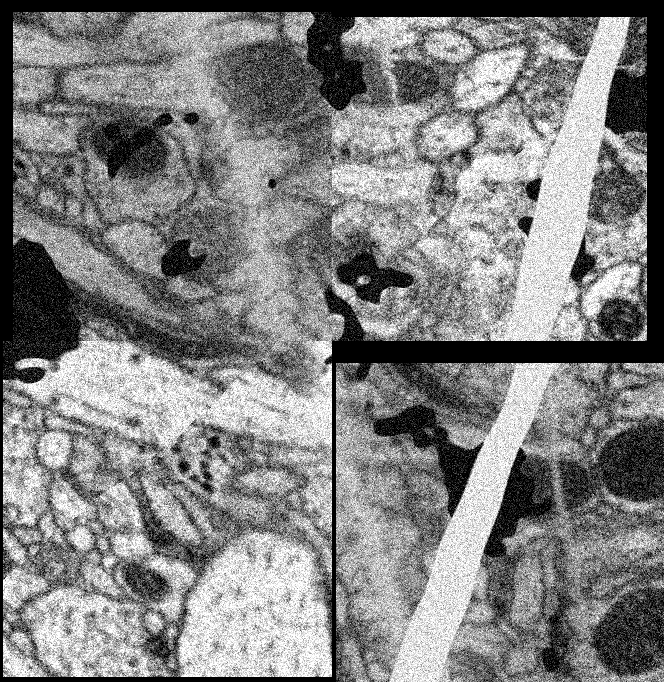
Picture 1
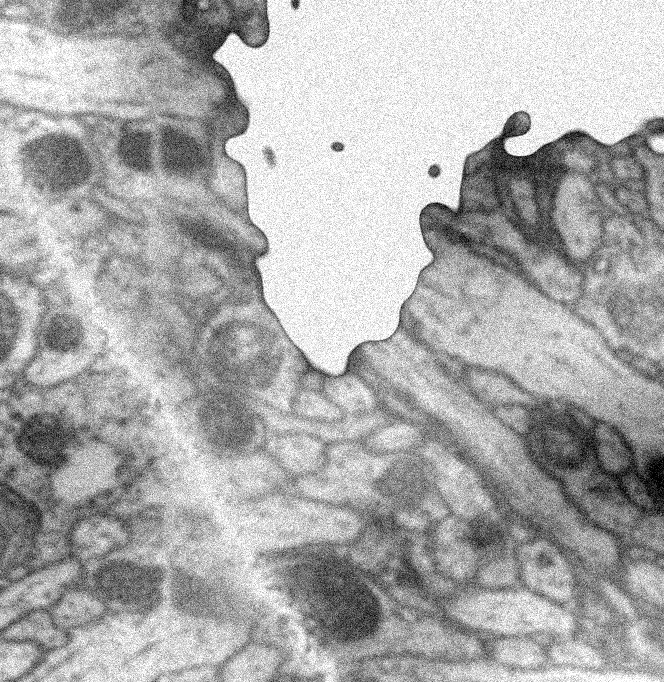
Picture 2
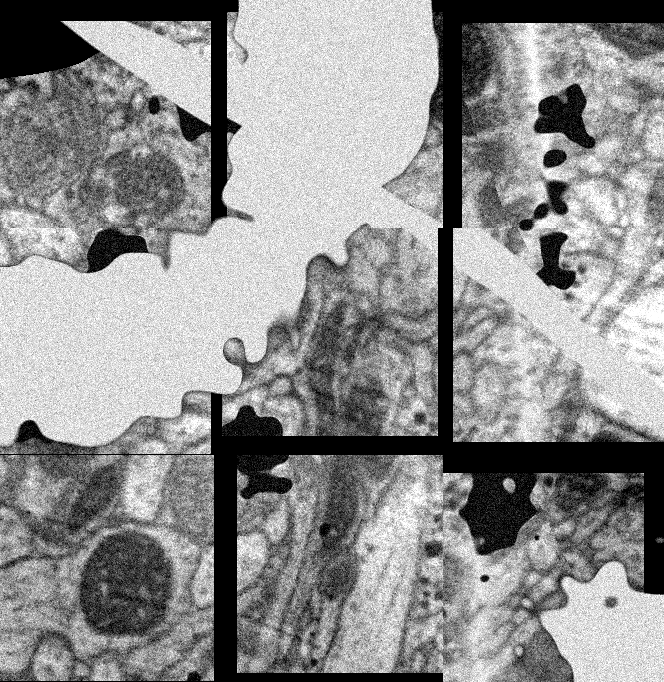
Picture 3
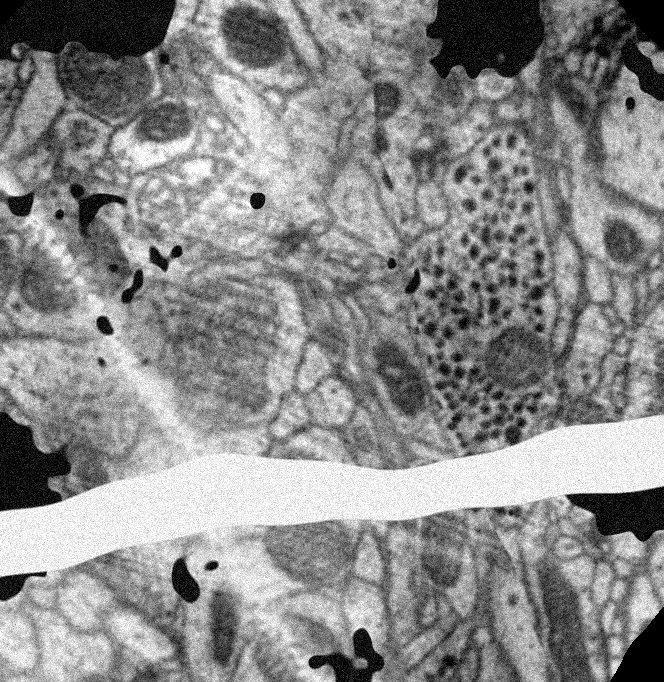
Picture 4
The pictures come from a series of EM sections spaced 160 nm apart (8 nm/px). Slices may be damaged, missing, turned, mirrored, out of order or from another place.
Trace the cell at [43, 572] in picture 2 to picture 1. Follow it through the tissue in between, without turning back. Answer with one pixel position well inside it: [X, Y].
[483, 82]

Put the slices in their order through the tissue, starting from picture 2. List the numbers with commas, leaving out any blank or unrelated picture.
2, 1, 3, 4

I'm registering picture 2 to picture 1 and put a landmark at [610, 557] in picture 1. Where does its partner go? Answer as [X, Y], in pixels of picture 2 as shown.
[117, 75]

